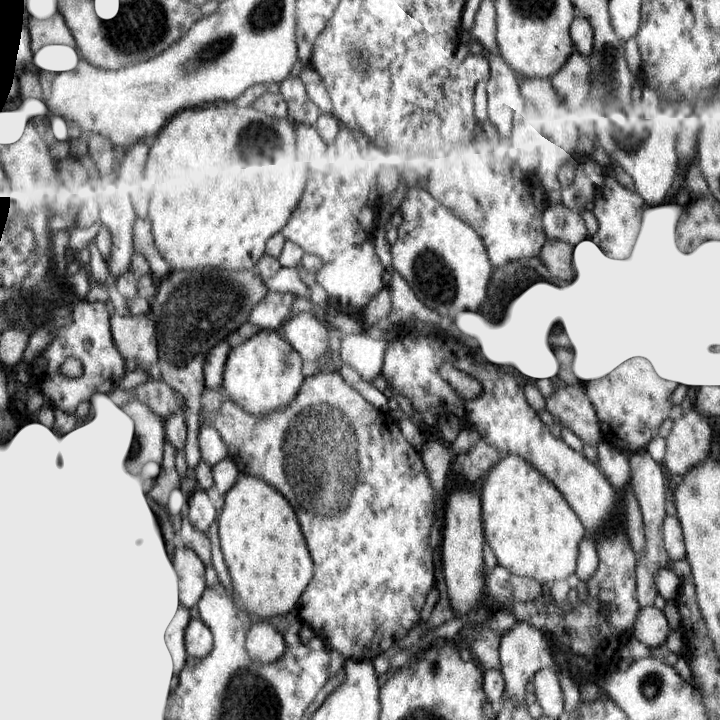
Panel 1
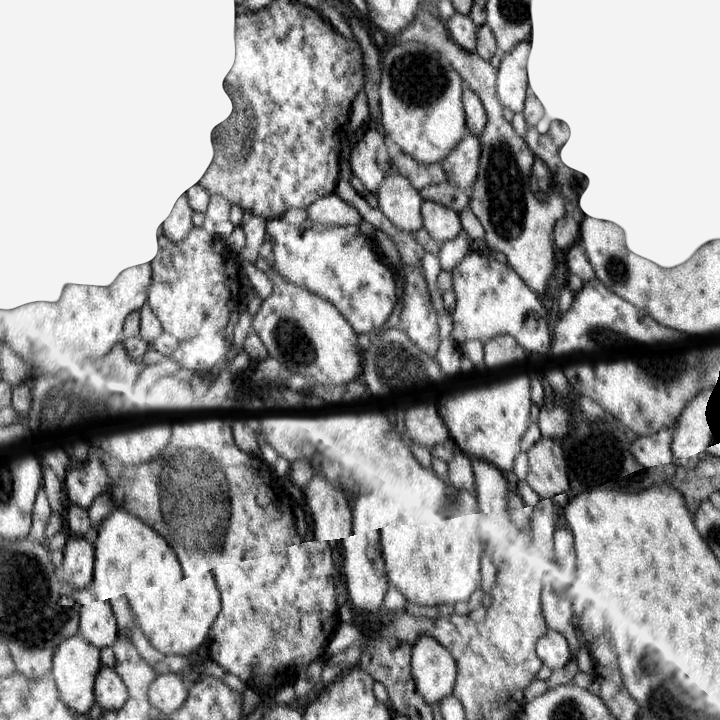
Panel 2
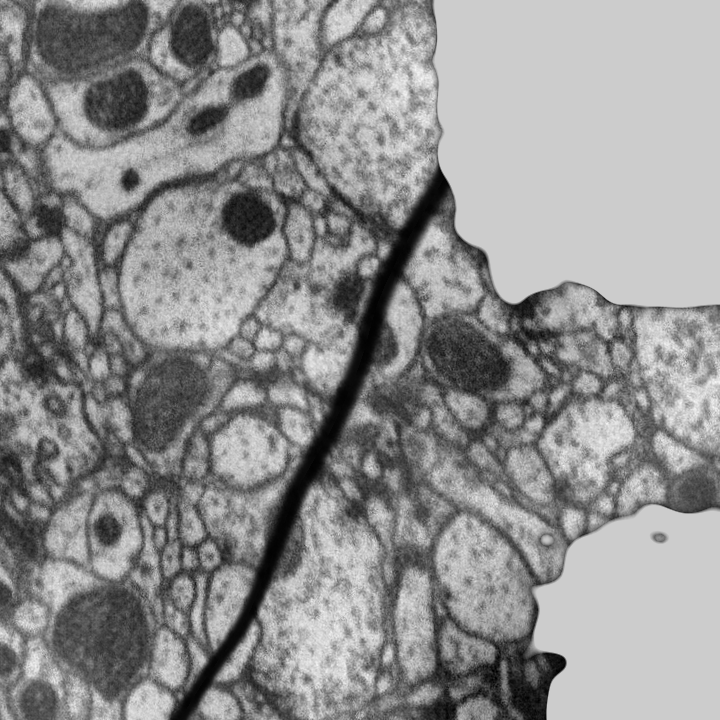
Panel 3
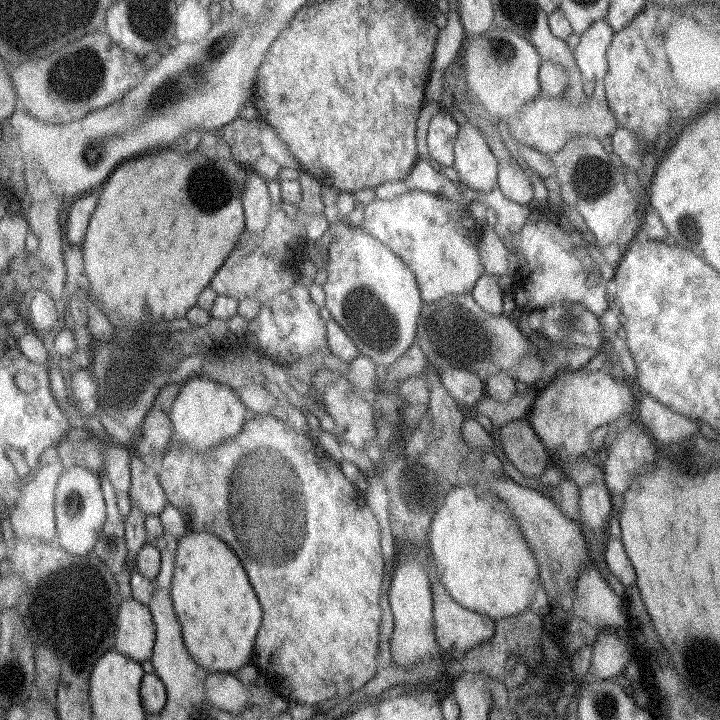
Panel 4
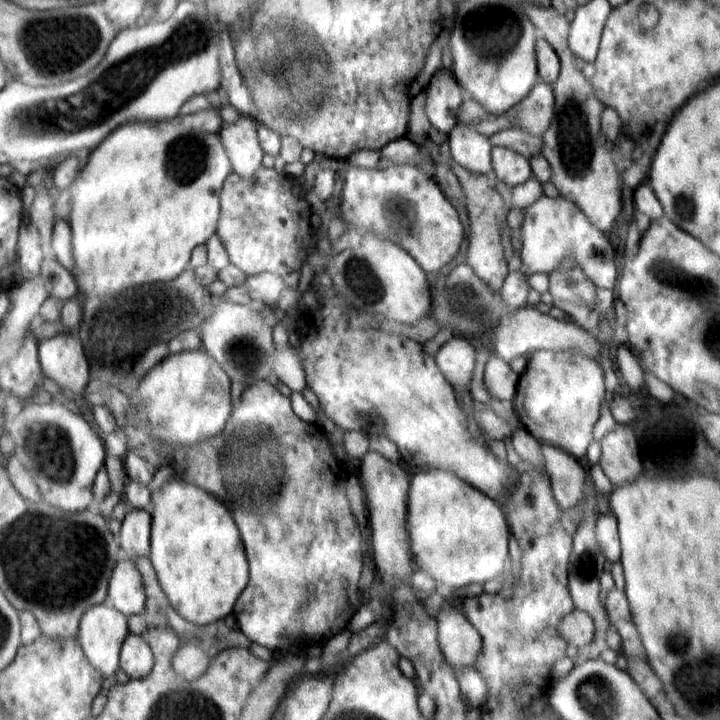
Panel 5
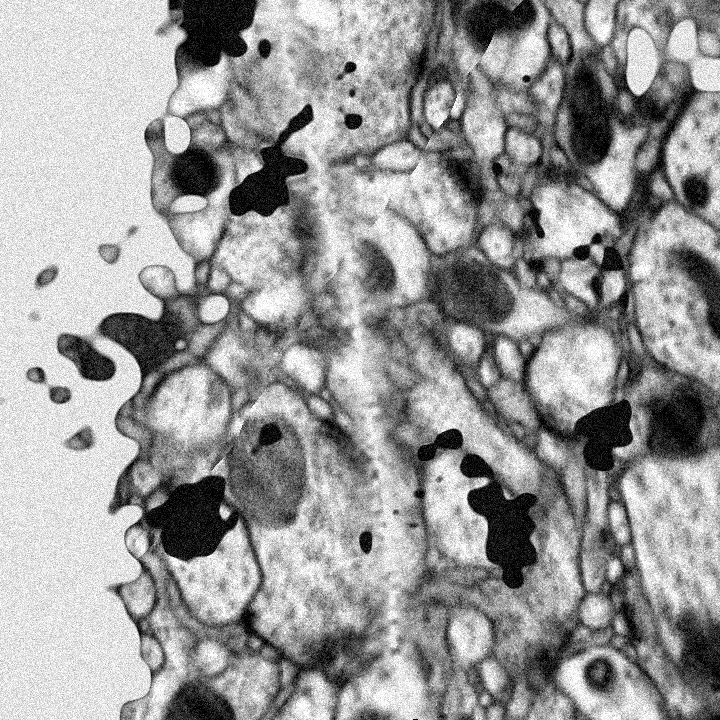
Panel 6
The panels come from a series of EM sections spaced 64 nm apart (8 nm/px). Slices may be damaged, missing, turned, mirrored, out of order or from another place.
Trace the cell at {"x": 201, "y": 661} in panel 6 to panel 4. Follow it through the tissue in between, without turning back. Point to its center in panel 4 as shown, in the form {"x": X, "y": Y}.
{"x": 228, "y": 692}

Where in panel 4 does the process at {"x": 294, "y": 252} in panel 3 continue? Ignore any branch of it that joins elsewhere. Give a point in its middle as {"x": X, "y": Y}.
{"x": 259, "y": 204}

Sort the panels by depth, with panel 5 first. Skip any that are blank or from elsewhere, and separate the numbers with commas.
5, 2, 6, 1, 3, 4

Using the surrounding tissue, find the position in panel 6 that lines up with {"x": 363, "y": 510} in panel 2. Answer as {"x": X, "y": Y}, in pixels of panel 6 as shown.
{"x": 430, "y": 469}

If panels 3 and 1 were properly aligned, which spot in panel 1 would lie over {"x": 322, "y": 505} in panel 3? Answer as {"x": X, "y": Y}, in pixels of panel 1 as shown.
{"x": 382, "y": 446}

